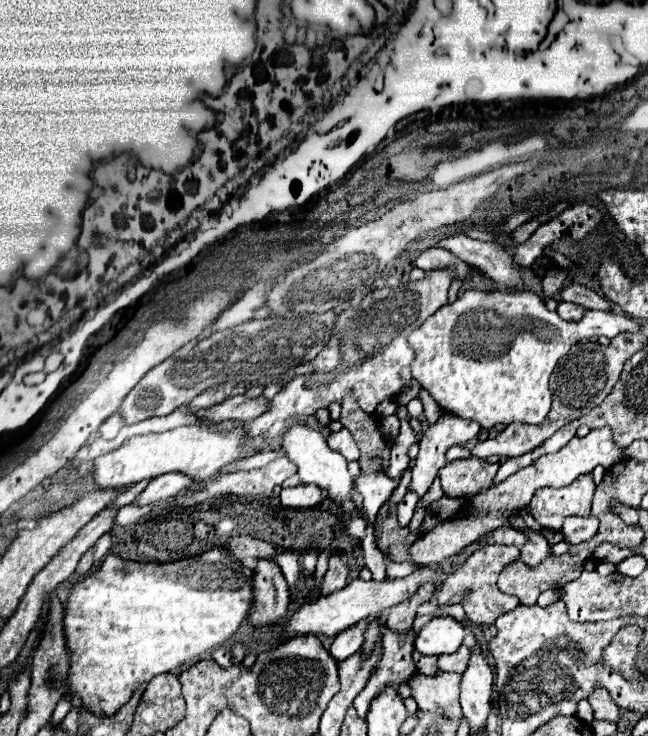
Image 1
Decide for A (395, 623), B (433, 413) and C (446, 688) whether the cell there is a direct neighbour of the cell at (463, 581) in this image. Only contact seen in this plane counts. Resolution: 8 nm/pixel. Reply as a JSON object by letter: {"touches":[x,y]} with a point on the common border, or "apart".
{"A":{"touches":[432,592]},"B":"apart","C":"apart"}

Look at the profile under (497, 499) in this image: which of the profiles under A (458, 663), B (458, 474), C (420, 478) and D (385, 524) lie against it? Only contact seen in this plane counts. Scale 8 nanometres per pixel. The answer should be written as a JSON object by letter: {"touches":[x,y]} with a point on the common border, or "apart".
{"A":"apart","B":{"touches":[482,491]},"C":"apart","D":{"touches":[411,544]}}

